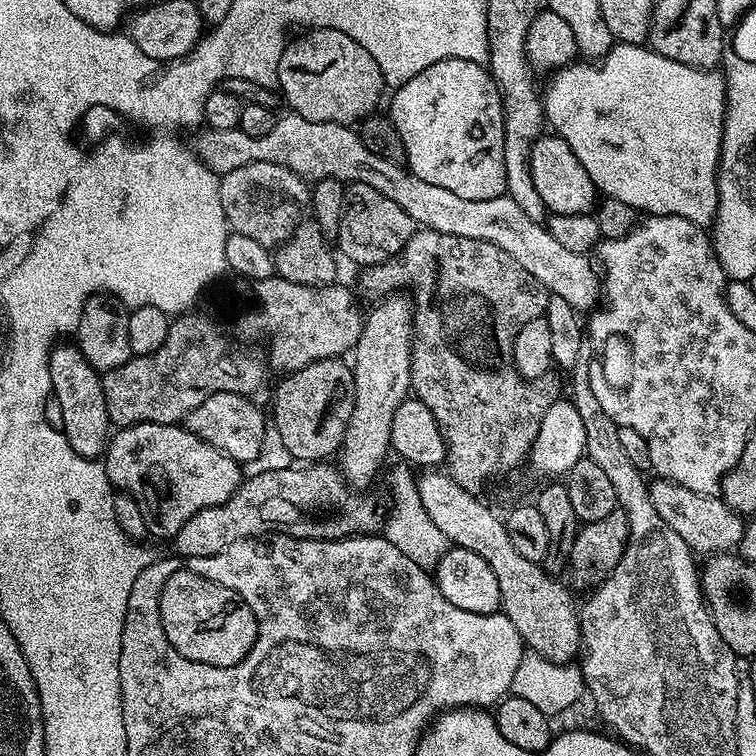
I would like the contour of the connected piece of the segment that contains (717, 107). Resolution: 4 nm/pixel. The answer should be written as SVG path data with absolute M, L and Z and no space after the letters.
M613 43L612 49L606 55L593 59L588 64L573 62L565 64L563 68L555 69L548 80L548 85L542 88L542 105L547 127L555 135L565 140L574 150L574 158L586 166L586 174L594 182L597 193L603 194L609 200L626 202L626 206L636 209L637 213L650 216L677 216L686 218L690 222L701 226L708 226L716 219L718 210L718 182L716 175L720 169L720 147L722 146L722 130L724 129L724 115L728 109L728 90L724 87L724 78L719 71L691 68L682 62L674 62L662 54L658 54L651 46L644 44Z

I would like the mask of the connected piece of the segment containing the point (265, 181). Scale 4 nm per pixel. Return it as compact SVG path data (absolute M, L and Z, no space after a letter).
M250 162L219 177L219 182L222 210L231 231L246 234L246 238L262 242L269 250L279 248L297 235L296 227L310 204L310 184L294 174L294 170L274 162Z

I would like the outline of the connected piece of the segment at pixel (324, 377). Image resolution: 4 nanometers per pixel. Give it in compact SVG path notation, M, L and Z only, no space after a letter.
M340 358L314 360L311 364L297 367L276 388L276 397L272 400L270 420L276 423L276 432L280 435L280 444L293 456L296 462L324 462L335 457L344 440L343 427L320 428L324 424L324 415L336 408L344 399L349 399L354 388L352 369Z

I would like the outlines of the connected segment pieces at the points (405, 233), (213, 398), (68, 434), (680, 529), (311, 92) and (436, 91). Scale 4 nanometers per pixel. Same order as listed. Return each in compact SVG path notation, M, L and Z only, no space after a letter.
M354 183L345 187L344 206L340 209L340 229L334 237L335 243L340 243L341 257L344 255L359 266L381 264L404 249L413 231L414 223L410 215L373 187Z
M219 392L210 394L206 402L194 406L194 410L186 418L186 427L195 436L202 438L202 442L210 442L222 454L234 458L237 464L247 466L251 460L260 456L264 448L264 420L266 424L266 412L255 404L255 399L243 396L237 392Z
M61 343L53 347L48 356L50 366L51 395L62 410L62 431L74 454L95 460L103 457L110 439L110 425L106 414L106 400L102 394L102 376L80 352L79 347Z
M663 478L653 479L648 489L654 506L658 506L658 514L662 514L662 522L666 522L666 526L670 526L670 530L674 530L674 534L678 534L678 538L682 538L682 542L686 542L693 553L724 554L740 544L745 517L730 510L719 495L698 494L694 490L686 490L686 486Z
M329 28L305 31L288 49L280 52L278 92L284 95L295 115L310 122L332 122L355 125L377 111L380 91L386 85L378 70L378 62L370 58L354 38Z
M443 60L434 62L434 66L426 66L422 74L414 74L410 82L406 82L391 93L392 109L390 115L398 134L402 138L402 146L406 157L406 167L418 178L430 182L431 186L442 186L453 194L458 194L466 199L492 199L495 196L503 196L506 192L506 166L504 165L504 107L500 101L500 87L493 80L491 71L485 65L466 62L465 60Z

